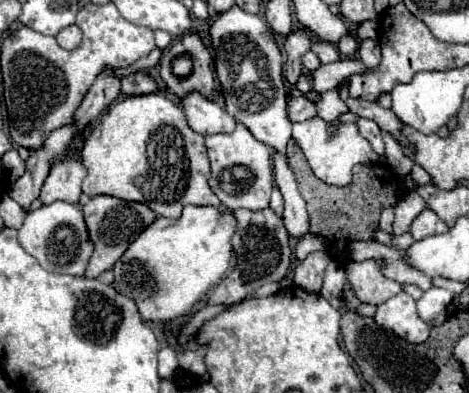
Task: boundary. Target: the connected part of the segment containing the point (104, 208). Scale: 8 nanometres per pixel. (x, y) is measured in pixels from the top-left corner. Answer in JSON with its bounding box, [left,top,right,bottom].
[83,196,155,278]

